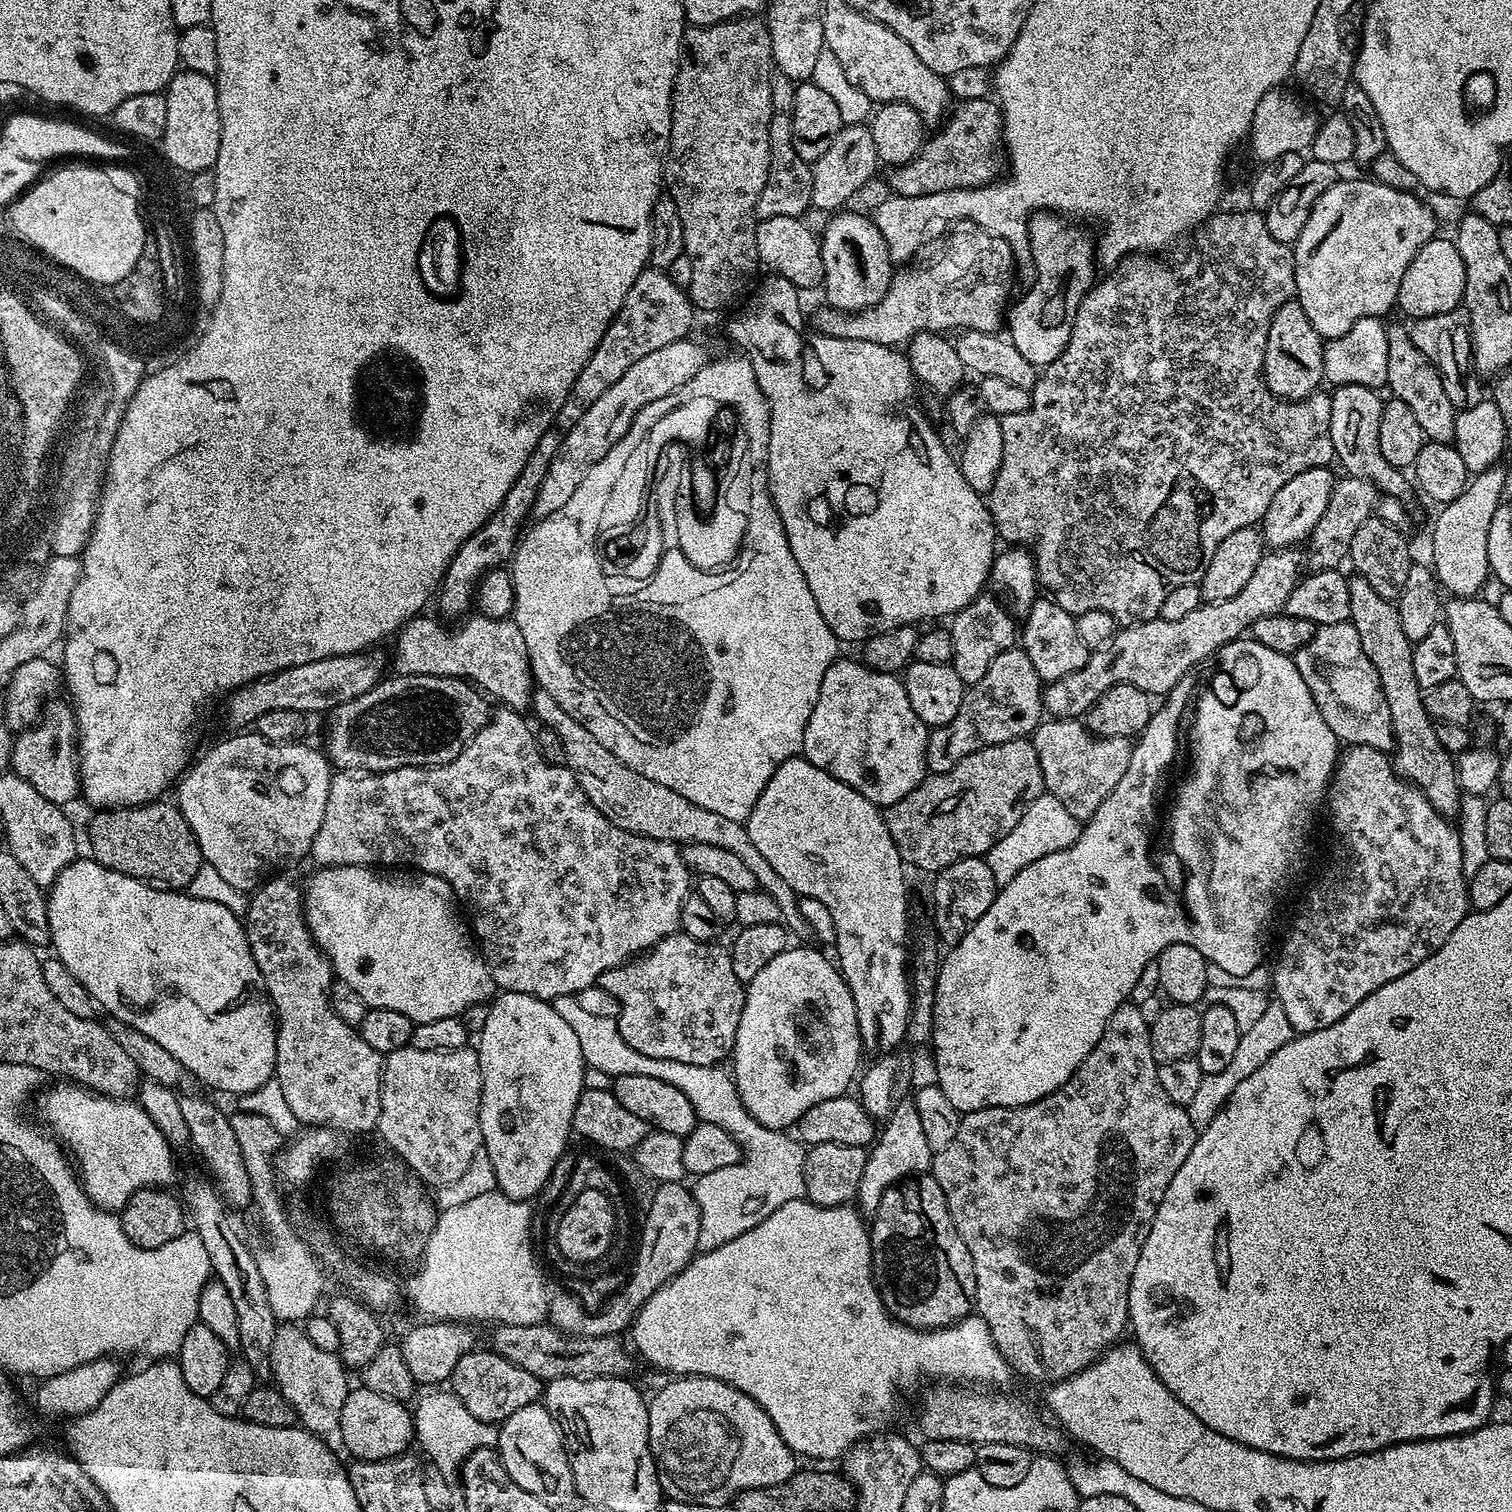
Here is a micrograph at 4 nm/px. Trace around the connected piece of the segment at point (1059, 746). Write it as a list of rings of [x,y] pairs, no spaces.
[[[1048,718],[1036,727],[1031,737],[1041,763],[1047,795],[1058,798],[1077,821],[1086,822],[1106,802],[1110,790],[1118,786],[1126,766],[1130,766],[1133,741],[1126,736],[1094,736],[1079,719]]]

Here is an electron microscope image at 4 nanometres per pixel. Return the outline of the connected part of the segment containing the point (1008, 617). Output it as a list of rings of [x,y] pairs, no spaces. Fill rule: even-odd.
[[[991,594],[977,596],[961,612],[951,617],[950,631],[954,642],[951,666],[966,686],[982,682],[982,678],[986,678],[986,670],[990,670],[990,662],[994,662],[998,654],[1013,647],[1018,640],[1017,621]]]

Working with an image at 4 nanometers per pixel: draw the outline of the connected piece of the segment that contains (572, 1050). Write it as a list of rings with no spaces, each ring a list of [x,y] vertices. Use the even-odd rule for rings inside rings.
[[[501,991],[499,995],[491,1001],[486,1026],[478,1033],[478,1051],[480,1054],[480,1073],[482,1074],[482,1098],[480,1099],[480,1125],[482,1126],[483,1155],[488,1155],[488,1164],[492,1167],[492,1176],[496,1179],[495,1187],[502,1194],[506,1194],[515,1200],[531,1201],[532,1196],[536,1196],[544,1188],[544,1183],[552,1176],[552,1171],[556,1168],[556,1163],[560,1160],[560,1155],[564,1152],[564,1147],[568,1144],[568,1136],[573,1135],[572,1115],[578,1106],[578,1098],[584,1092],[583,1074],[585,1070],[584,1055],[582,1046],[578,1046],[578,1038],[574,1034],[574,1029],[562,1019],[562,1014],[549,1001],[539,1000],[536,996],[522,994],[521,992]]]

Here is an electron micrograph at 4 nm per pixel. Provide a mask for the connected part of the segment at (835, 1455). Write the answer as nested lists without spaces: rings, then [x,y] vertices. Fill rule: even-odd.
[[[807,1198],[803,1200],[791,1200],[786,1202],[786,1206],[778,1206],[778,1210],[774,1210],[774,1214],[770,1214],[770,1218],[766,1218],[763,1224],[754,1226],[750,1230],[746,1230],[746,1234],[738,1234],[736,1240],[726,1242],[722,1246],[717,1248],[709,1248],[701,1251],[699,1254],[693,1256],[689,1264],[685,1266],[682,1271],[676,1275],[673,1280],[666,1281],[660,1289],[658,1289],[653,1296],[648,1299],[647,1304],[642,1306],[642,1310],[637,1314],[636,1319],[632,1321],[632,1327],[630,1329],[630,1344],[633,1349],[648,1364],[653,1364],[656,1368],[661,1368],[664,1372],[672,1372],[673,1377],[678,1376],[709,1376],[715,1380],[721,1380],[726,1382],[730,1386],[734,1386],[738,1390],[742,1390],[743,1393],[748,1394],[750,1398],[754,1398],[762,1410],[766,1410],[766,1414],[770,1418],[770,1422],[774,1422],[774,1426],[778,1430],[778,1434],[786,1442],[788,1448],[792,1449],[796,1453],[797,1457],[804,1458],[809,1456],[812,1460],[836,1460],[839,1461],[843,1457],[844,1453],[848,1452],[856,1444],[859,1444],[862,1440],[867,1440],[874,1436],[887,1433],[888,1428],[892,1424],[892,1419],[896,1416],[896,1399],[899,1398],[900,1392],[904,1392],[907,1388],[915,1386],[919,1380],[936,1380],[932,1382],[963,1382],[968,1386],[1004,1386],[1011,1376],[1014,1376],[1013,1369],[1010,1367],[1006,1357],[1000,1352],[998,1346],[994,1342],[994,1338],[990,1334],[990,1330],[986,1326],[986,1322],[978,1314],[965,1316],[963,1320],[959,1320],[956,1324],[951,1324],[949,1328],[933,1328],[931,1330],[925,1330],[922,1328],[911,1328],[909,1324],[903,1324],[901,1320],[895,1320],[892,1315],[888,1312],[888,1307],[882,1302],[879,1290],[876,1289],[876,1279],[872,1276],[872,1237],[870,1235],[869,1225],[866,1223],[865,1217],[861,1215],[855,1207],[845,1206],[839,1204],[838,1206],[818,1206],[814,1201]]]

